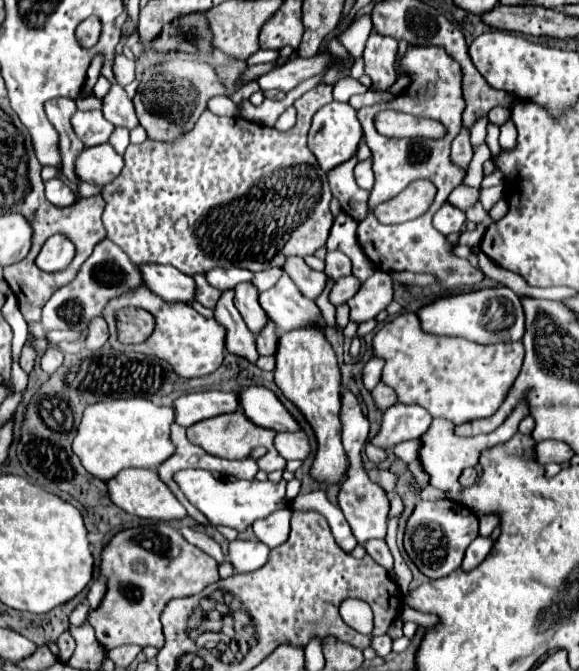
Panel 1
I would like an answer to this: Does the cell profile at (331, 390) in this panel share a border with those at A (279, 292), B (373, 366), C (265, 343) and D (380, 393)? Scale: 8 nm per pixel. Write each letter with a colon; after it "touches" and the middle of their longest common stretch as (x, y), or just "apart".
A: touches (301, 326)
B: apart
C: touches (276, 344)
D: apart

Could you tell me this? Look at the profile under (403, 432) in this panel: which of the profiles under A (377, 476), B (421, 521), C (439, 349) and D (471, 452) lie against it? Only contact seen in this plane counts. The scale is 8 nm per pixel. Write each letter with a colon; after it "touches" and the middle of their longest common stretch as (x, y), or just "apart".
A: apart
B: apart
C: touches (419, 406)
D: touches (427, 428)

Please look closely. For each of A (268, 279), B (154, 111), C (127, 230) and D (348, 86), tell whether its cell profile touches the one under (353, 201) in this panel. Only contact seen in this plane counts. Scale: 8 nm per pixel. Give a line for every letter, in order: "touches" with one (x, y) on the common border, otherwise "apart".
A: apart
B: apart
C: touches (329, 185)
D: apart

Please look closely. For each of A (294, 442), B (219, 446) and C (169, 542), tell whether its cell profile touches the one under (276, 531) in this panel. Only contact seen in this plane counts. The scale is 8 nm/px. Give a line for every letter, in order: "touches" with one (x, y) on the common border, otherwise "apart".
A: apart
B: apart
C: apart

